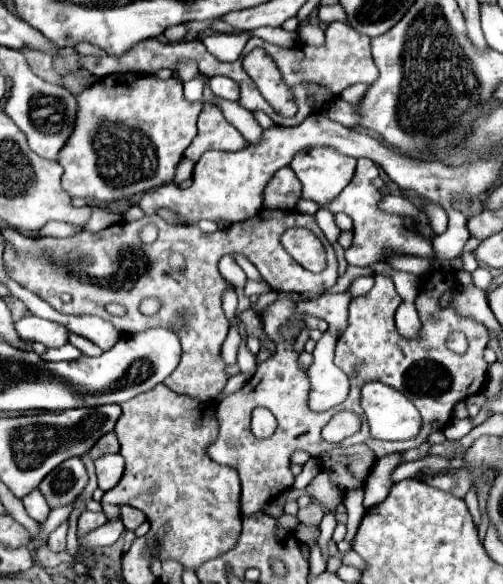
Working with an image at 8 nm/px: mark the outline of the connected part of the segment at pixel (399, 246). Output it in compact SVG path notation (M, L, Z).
M358 158L358 166L356 166L356 176L352 178L352 182L332 200L332 204L328 204L326 208L334 214L344 212L354 220L354 242L352 246L346 250L346 260L350 266L360 266L366 268L374 262L384 260L390 252L394 254L414 254L414 256L422 256L422 258L430 258L434 264L432 268L454 268L460 270L460 260L438 260L432 244L428 240L424 240L424 236L420 236L420 232L416 232L416 226L410 220L404 220L400 216L386 216L384 212L380 212L376 208L376 204L380 202L380 192L374 188L372 178L378 176L378 166L368 160L368 158Z

